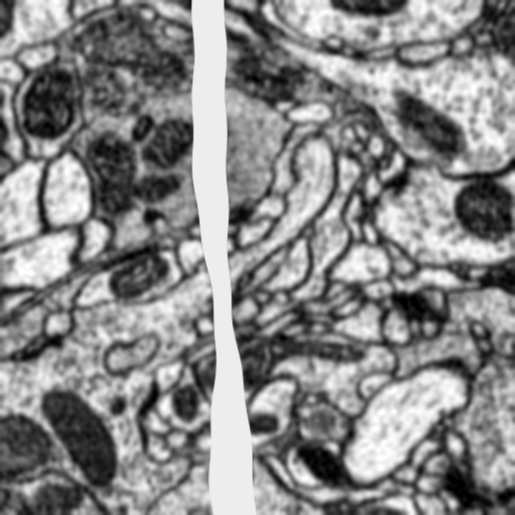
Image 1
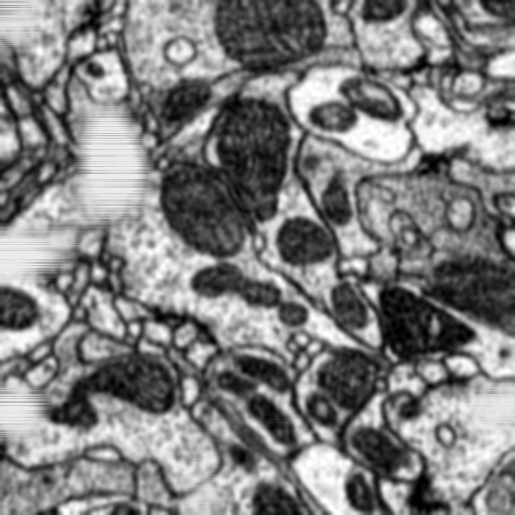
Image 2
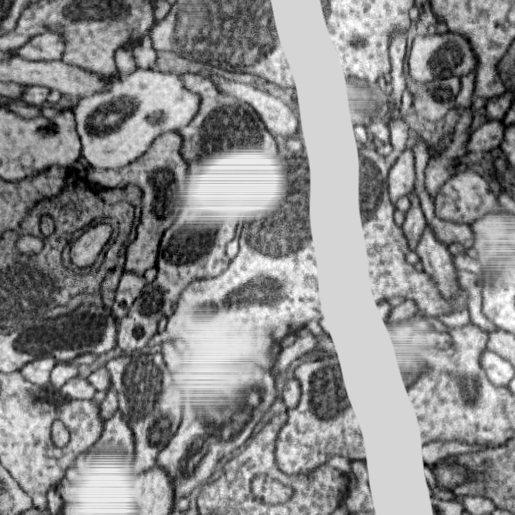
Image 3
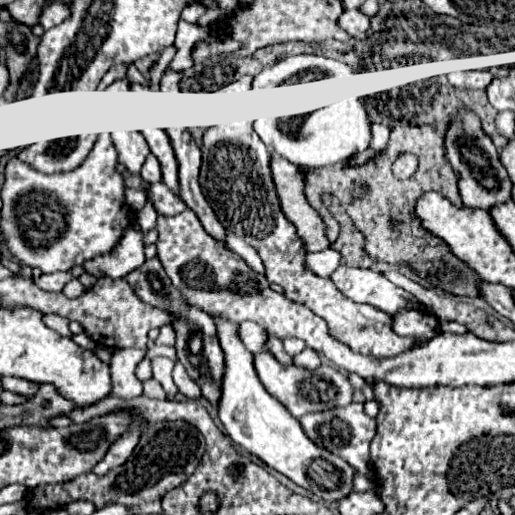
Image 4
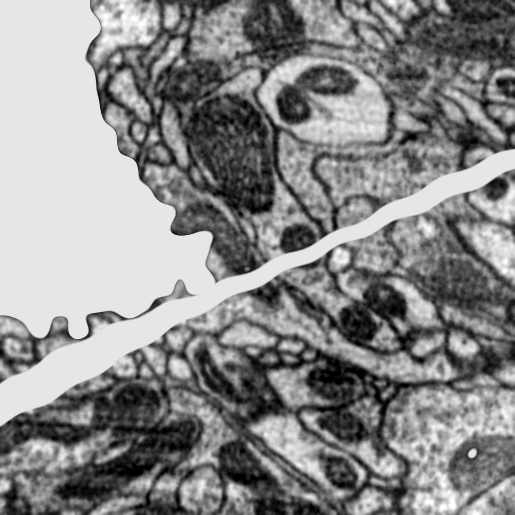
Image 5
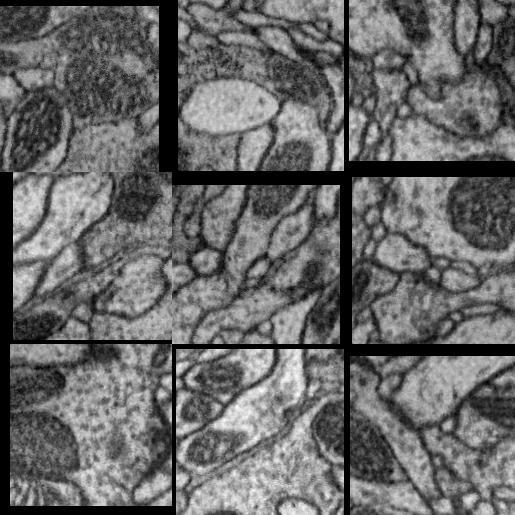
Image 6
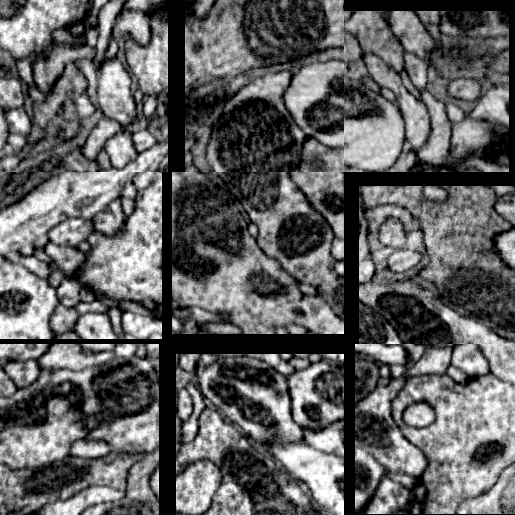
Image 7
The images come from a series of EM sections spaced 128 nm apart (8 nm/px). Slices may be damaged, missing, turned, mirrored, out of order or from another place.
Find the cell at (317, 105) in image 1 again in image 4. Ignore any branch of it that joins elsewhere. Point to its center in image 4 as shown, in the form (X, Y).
(316, 119)

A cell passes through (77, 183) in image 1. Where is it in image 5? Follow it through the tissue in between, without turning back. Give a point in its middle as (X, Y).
(497, 244)

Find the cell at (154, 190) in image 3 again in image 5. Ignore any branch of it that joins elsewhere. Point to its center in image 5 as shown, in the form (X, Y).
(295, 159)

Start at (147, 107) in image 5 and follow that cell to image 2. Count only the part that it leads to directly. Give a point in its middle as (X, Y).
(104, 73)

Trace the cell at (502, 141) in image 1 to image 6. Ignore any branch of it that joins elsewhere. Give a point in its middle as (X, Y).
(476, 100)

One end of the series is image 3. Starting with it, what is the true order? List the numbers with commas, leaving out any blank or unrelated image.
3, 2, 7, 5, 4, 6, 1

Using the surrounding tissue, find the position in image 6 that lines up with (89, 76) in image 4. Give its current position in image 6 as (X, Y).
(427, 85)

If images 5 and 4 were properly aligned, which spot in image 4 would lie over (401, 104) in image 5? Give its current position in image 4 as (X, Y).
(405, 120)

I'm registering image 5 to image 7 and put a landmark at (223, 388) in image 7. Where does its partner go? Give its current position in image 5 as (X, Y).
(222, 383)

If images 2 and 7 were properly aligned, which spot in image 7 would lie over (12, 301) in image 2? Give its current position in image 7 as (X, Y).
(2, 296)

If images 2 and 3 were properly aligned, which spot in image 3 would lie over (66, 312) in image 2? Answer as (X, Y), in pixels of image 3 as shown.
(479, 305)

